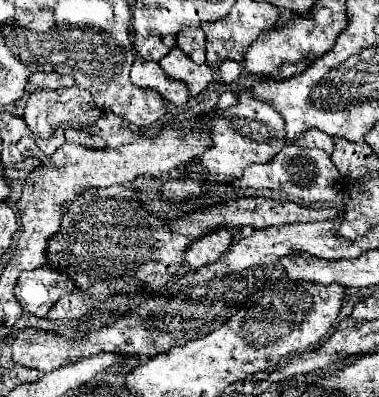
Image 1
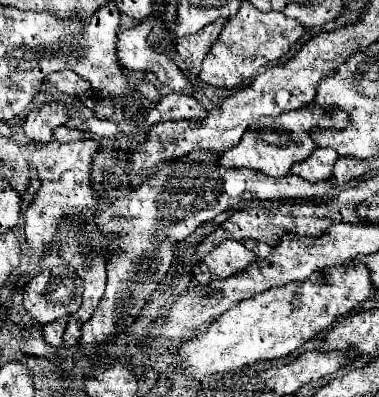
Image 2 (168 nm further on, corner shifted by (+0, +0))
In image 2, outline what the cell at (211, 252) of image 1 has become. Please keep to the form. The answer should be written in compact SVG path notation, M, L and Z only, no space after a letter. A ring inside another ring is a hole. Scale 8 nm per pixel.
M225 239L203 261L195 265L193 275L199 283L209 283L211 279L221 279L233 273L241 273L253 261L255 253L251 249L247 249L239 241Z

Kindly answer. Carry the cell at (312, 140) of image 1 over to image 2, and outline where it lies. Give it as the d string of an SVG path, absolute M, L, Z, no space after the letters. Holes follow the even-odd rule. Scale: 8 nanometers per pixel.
M317 147L305 161L295 163L291 167L291 171L295 175L305 177L307 181L323 181L323 179L331 177L331 171L333 171L333 165L335 165L337 157L339 155L335 153L335 149Z

